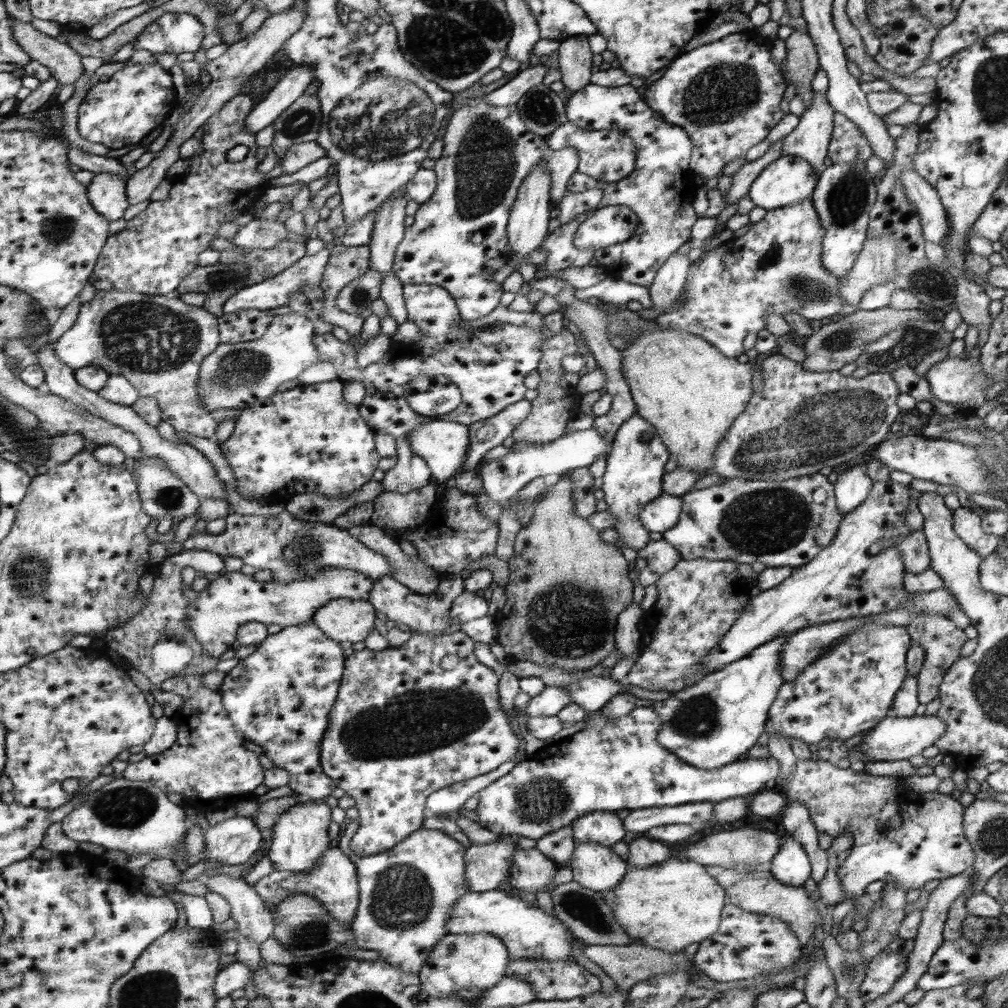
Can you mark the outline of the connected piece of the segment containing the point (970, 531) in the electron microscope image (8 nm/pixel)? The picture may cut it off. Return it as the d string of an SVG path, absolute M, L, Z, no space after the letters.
M959 507L953 510L953 527L956 534L982 558L987 557L1003 538L986 534L981 525L981 517L970 508Z

